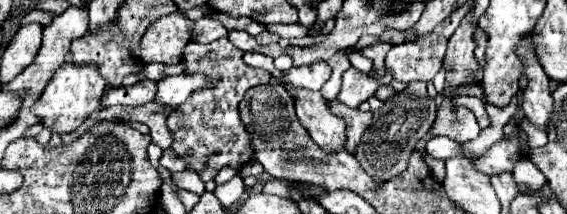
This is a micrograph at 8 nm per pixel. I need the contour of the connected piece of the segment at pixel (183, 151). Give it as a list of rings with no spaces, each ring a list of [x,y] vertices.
[[[227,37],[207,45],[191,41],[185,47],[183,59],[187,61],[185,73],[209,73],[217,85],[199,89],[193,93],[193,97],[189,97],[189,101],[185,101],[185,105],[179,105],[179,109],[169,115],[167,125],[173,131],[171,147],[189,163],[191,171],[199,173],[203,169],[221,169],[225,165],[239,171],[253,157],[253,149],[249,145],[249,133],[245,133],[245,127],[239,119],[237,105],[247,89],[269,83],[271,73],[249,67],[243,61],[243,51],[237,49]]]

